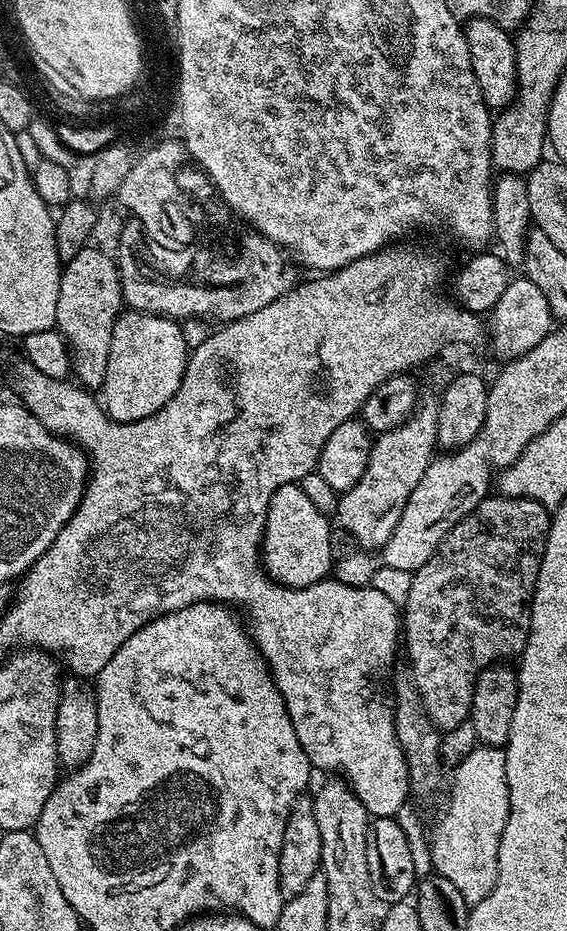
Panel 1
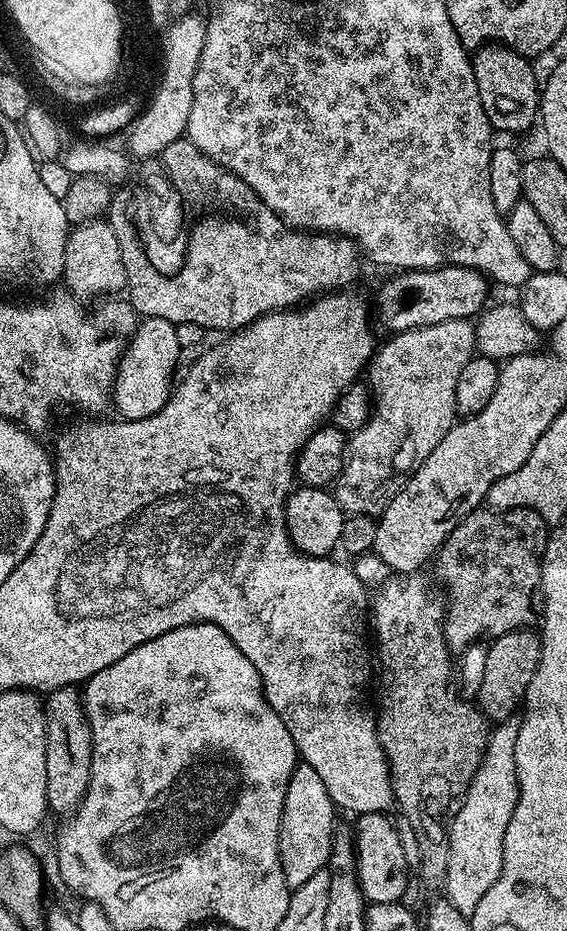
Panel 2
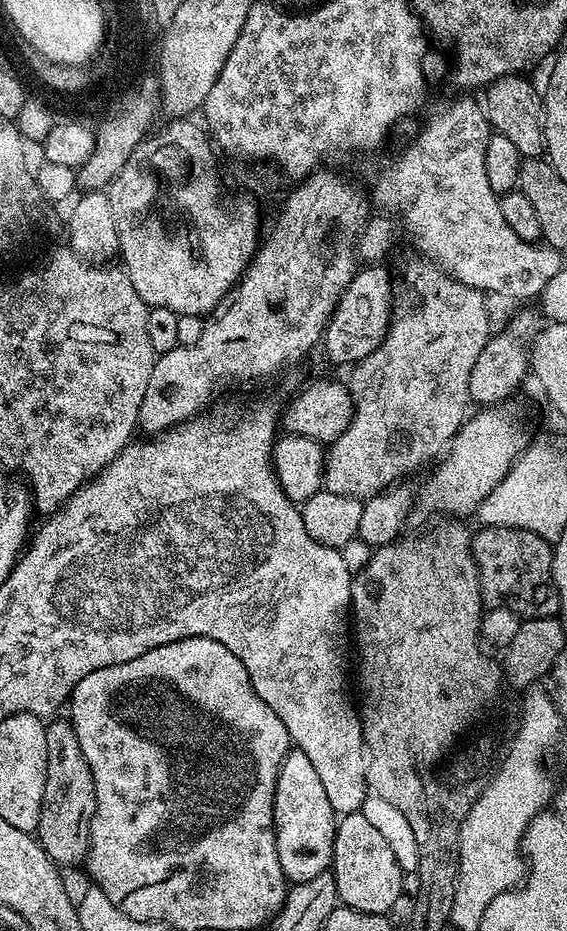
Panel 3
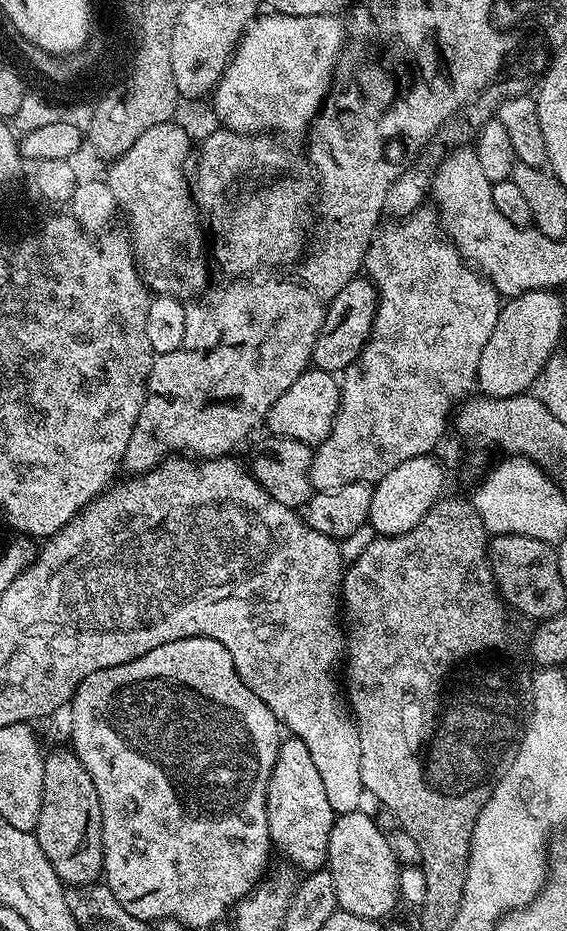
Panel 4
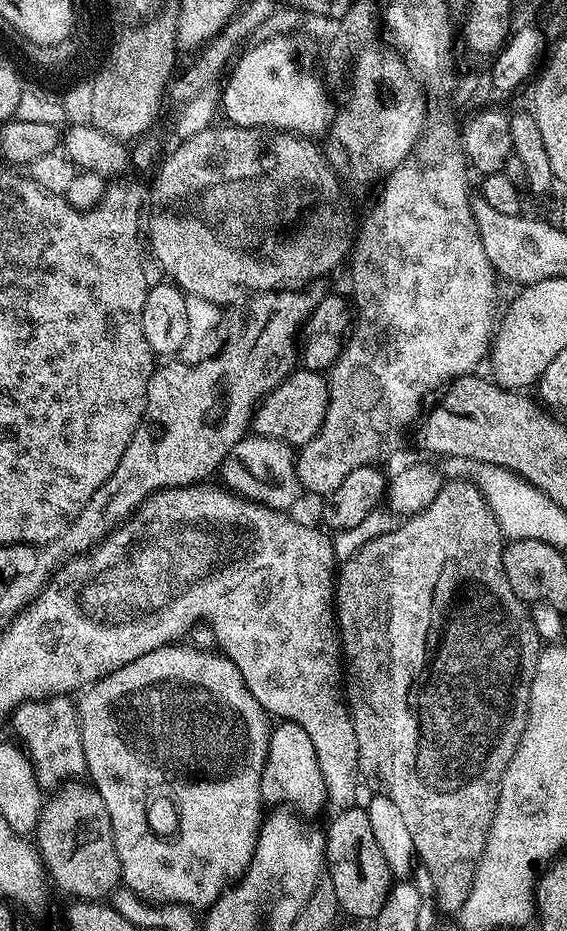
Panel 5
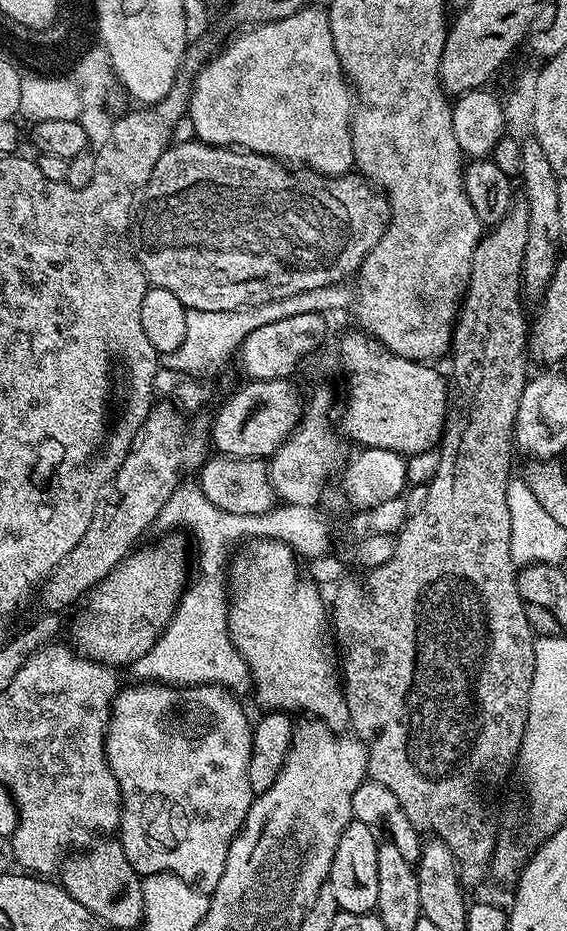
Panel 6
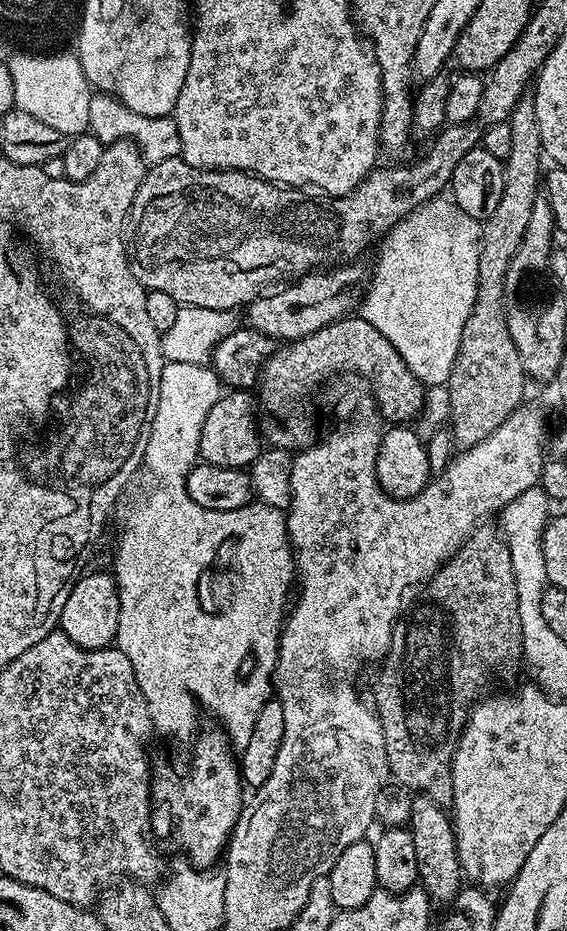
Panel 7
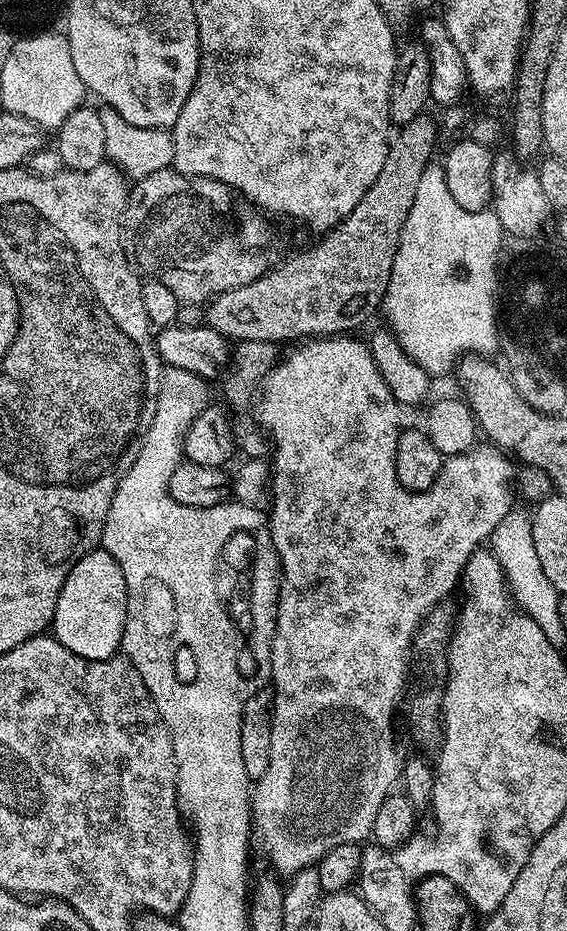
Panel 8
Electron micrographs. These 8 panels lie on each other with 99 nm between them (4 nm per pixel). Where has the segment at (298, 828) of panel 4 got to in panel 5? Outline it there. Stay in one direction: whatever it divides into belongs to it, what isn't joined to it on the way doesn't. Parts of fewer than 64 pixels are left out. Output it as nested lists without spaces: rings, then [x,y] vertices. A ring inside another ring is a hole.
[[[285,720],[277,725],[268,734],[268,757],[262,766],[261,801],[290,800],[297,804],[294,805],[297,809],[310,812],[325,807],[328,791],[324,775],[318,766],[314,742],[310,742],[310,734],[306,734],[306,730],[302,730],[302,726],[293,720]]]

